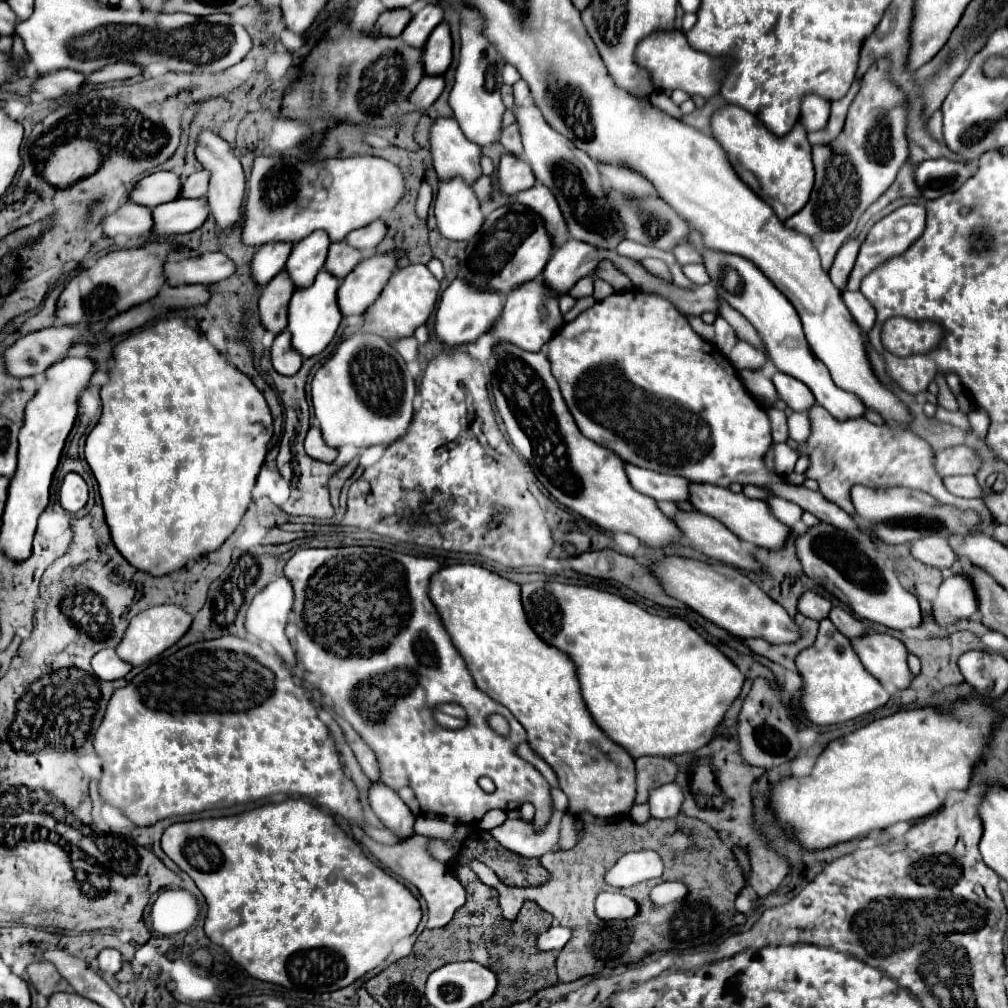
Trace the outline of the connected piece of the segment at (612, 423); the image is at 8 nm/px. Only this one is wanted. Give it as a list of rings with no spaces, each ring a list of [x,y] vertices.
[[[638,290],[616,292],[584,310],[576,320],[564,324],[548,342],[548,360],[580,432],[596,444],[612,450],[626,464],[714,486],[728,486],[732,482],[740,482],[742,486],[764,486],[770,488],[774,496],[790,500],[814,514],[820,522],[832,524],[854,538],[864,534],[850,514],[828,502],[820,492],[790,486],[782,476],[766,470],[762,458],[770,448],[772,438],[762,404],[758,404],[742,386],[732,362],[726,360],[714,344],[700,338],[688,320],[676,314],[668,300],[652,298]]]

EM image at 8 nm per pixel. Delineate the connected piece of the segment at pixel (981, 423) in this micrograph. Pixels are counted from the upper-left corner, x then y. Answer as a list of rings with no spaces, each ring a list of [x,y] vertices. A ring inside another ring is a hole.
[[[972,410],[968,414],[968,422],[970,422],[972,432],[978,438],[984,438],[986,436],[986,430],[988,430],[988,414],[984,414],[984,410]]]

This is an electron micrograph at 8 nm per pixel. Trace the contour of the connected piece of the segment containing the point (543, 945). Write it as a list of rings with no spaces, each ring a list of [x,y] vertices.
[[[552,926],[550,930],[542,932],[536,940],[536,948],[542,950],[542,952],[548,952],[548,950],[560,950],[564,948],[564,944],[570,940],[570,930],[568,928],[562,928],[562,926]]]

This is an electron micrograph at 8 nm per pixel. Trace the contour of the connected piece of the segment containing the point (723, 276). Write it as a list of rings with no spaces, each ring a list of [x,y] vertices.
[[[694,228],[690,234],[690,244],[696,246],[698,250],[704,250],[704,254],[708,254],[708,258],[704,258],[704,266],[710,274],[710,280],[716,284],[718,296],[724,298],[732,308],[736,308],[758,330],[760,340],[766,350],[766,358],[780,372],[804,382],[810,388],[810,392],[814,394],[814,398],[818,400],[818,404],[824,406],[834,418],[850,420],[850,418],[864,416],[864,412],[868,408],[860,402],[860,398],[838,388],[832,382],[828,368],[820,360],[814,358],[814,354],[808,348],[808,342],[804,338],[802,324],[800,324],[800,318],[798,318],[794,306],[766,276],[762,276],[762,272],[750,260],[734,256],[734,254],[724,254],[724,252],[714,252],[714,250],[704,248],[700,244],[700,232],[696,232]]]

